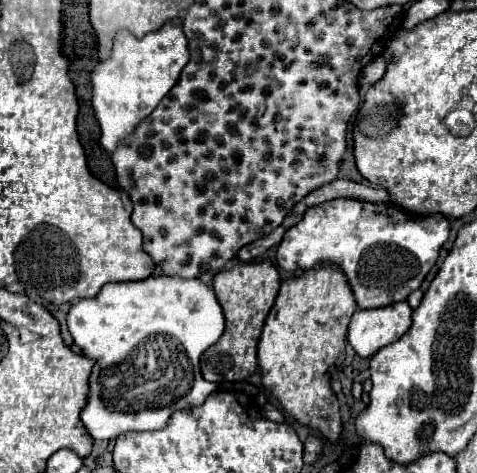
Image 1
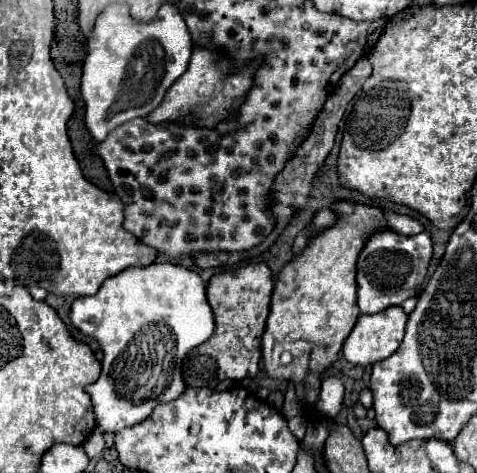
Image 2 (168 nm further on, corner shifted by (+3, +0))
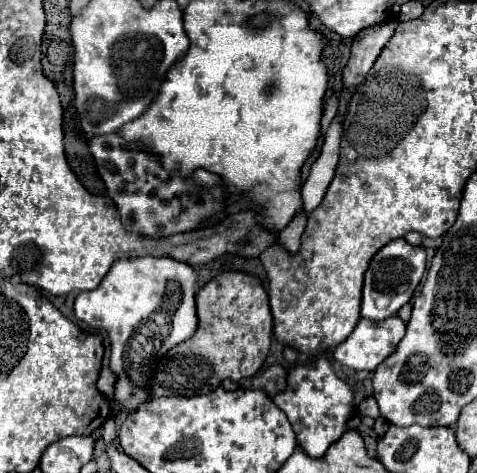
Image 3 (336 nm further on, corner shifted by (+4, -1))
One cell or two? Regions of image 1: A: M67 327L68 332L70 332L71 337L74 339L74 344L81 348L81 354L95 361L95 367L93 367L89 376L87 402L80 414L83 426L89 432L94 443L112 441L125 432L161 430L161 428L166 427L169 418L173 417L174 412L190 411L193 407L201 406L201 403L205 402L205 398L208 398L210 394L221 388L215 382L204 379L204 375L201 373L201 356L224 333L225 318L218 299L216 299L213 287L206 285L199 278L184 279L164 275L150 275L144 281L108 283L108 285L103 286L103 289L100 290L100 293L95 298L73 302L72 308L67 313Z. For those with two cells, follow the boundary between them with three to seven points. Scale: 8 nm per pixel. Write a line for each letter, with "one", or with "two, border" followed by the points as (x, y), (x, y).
A: one

